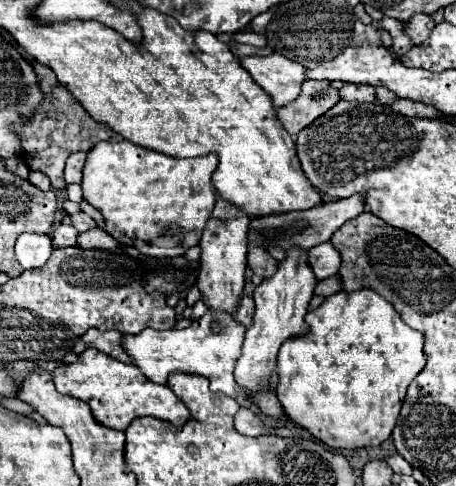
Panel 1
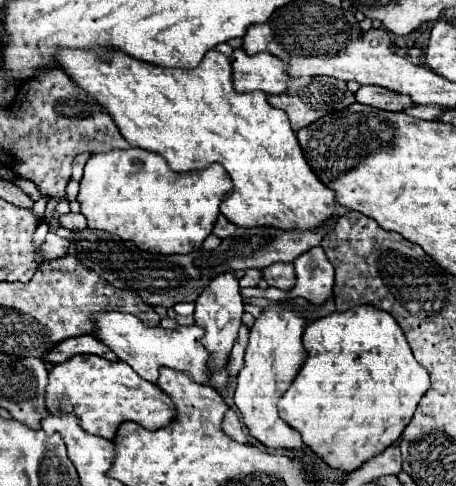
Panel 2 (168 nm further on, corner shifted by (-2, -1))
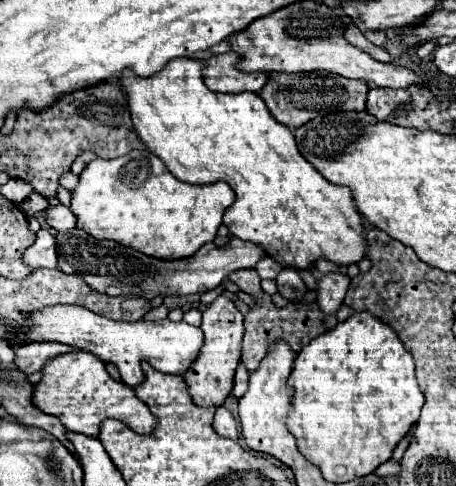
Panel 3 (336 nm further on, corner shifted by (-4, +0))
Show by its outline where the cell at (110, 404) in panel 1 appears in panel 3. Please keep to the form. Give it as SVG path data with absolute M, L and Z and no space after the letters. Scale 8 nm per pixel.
M73 351L73 353L65 353L65 355L57 355L53 357L45 367L43 367L43 379L37 383L35 393L33 393L33 403L49 415L55 415L61 419L61 423L69 429L69 431L77 431L89 437L97 437L99 435L99 425L105 419L119 419L125 425L129 425L133 431L137 433L151 433L157 427L157 417L151 413L151 409L147 409L147 403L141 401L135 395L135 389L129 387L123 381L115 381L107 369L105 363L99 361L99 357L95 357L93 353L87 351Z

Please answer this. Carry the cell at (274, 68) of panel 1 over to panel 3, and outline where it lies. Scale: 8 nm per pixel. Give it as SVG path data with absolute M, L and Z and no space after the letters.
M233 51L207 59L207 67L203 69L205 85L211 91L219 91L219 93L241 93L241 91L257 93L259 89L263 89L269 73L261 73L261 71L243 73L241 69L237 69L239 59L241 57L235 55Z

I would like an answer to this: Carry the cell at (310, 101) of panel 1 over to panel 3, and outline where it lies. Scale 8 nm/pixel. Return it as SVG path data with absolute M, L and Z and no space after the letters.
M313 71L313 73L271 73L267 85L261 89L261 97L267 103L271 115L291 127L297 129L299 125L305 125L307 121L335 113L335 111L363 111L365 109L365 97L367 97L367 83L347 79L335 73L327 71Z

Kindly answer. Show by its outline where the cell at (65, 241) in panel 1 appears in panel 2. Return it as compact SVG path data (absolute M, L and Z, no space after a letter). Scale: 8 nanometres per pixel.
M49 232L45 242L39 246L39 252L41 252L43 260L55 260L55 258L65 256L67 248L69 248L69 242L65 238L59 238L57 234Z

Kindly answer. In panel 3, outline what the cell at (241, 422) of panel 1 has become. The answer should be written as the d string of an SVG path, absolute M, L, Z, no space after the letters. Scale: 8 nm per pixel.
M223 405L217 407L217 413L215 413L215 421L213 421L213 429L223 435L223 437L229 437L229 439L239 439L239 429L237 429L237 423L235 423L235 417L229 413L229 409L225 409Z

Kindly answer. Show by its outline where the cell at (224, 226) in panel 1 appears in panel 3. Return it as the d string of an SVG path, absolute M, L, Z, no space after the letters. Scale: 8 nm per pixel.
M223 293L217 295L217 299L203 311L201 331L205 333L205 343L201 347L201 353L193 361L191 369L183 373L183 379L189 385L189 393L195 399L197 405L223 405L227 395L233 389L233 375L235 367L241 357L241 339L243 339L243 315L235 307L235 303L225 297Z

